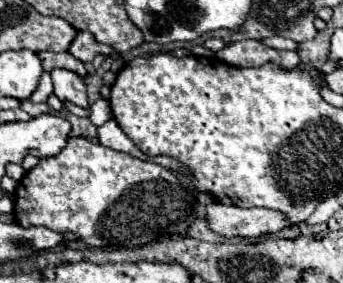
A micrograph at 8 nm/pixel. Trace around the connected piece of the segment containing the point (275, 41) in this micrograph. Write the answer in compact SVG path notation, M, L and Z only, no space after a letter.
M272 36L272 38L264 38L260 40L264 46L270 46L270 48L276 48L276 50L284 50L284 48L292 48L292 50L298 50L298 44L292 42L292 40L284 40L280 36Z

